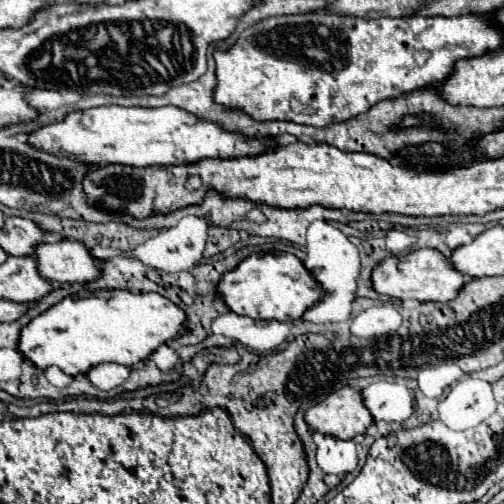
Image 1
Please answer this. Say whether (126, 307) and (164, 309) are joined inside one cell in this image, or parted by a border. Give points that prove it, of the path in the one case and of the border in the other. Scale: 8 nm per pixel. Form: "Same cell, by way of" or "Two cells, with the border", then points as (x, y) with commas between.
Same cell, by way of (164, 312)

